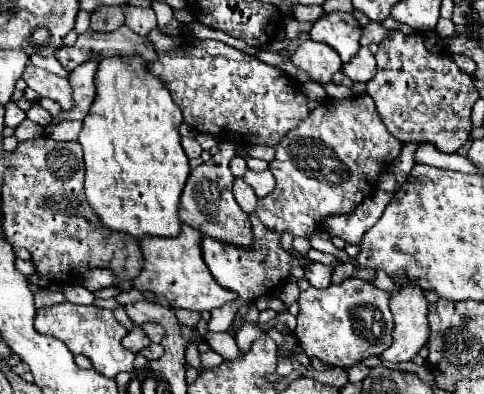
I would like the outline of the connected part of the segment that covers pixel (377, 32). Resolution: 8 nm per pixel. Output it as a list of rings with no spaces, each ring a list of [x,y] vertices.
[[[369,21],[367,27],[363,29],[363,37],[361,37],[361,45],[369,45],[369,43],[379,43],[385,37],[387,29],[381,27],[381,23]]]

